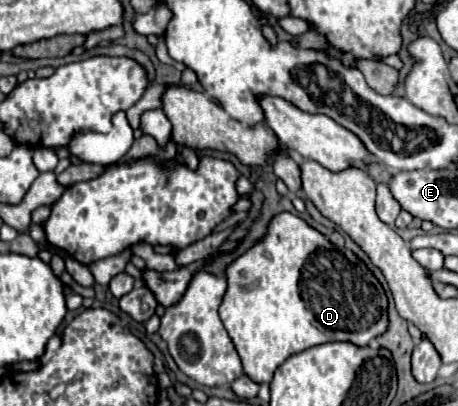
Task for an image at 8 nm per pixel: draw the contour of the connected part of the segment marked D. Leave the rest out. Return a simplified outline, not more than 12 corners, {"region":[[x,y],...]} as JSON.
{"region":[[292,213],[226,269],[244,373],[368,345],[382,285]]}

